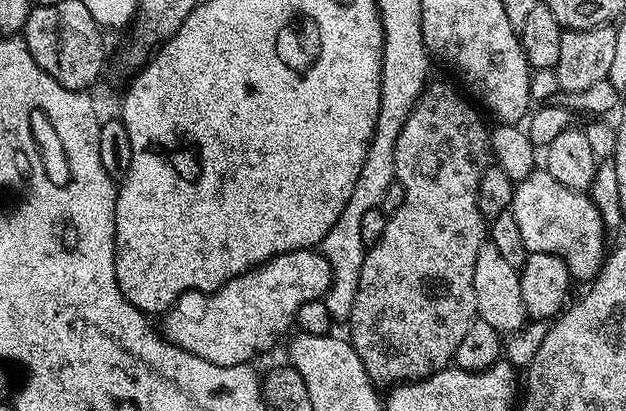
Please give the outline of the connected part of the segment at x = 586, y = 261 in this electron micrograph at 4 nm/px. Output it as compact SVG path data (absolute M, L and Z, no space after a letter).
M534 170L514 187L511 211L515 222L519 222L526 253L542 252L563 258L574 281L592 281L601 271L607 256L607 227L589 194L563 186L563 182L551 178L549 172Z

